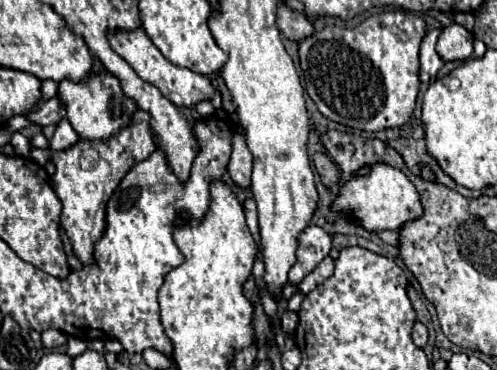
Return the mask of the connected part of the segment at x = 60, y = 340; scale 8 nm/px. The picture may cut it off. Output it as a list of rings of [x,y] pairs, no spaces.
[[[50,329],[50,331],[44,331],[44,333],[42,333],[42,343],[44,343],[44,347],[48,347],[48,349],[56,349],[56,347],[64,345],[66,339],[68,339],[68,337],[66,337],[64,333],[56,331],[56,329]]]

